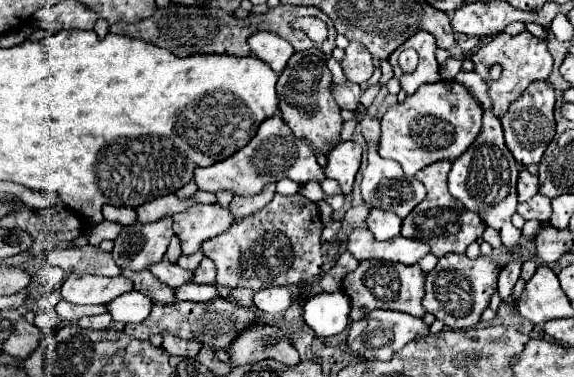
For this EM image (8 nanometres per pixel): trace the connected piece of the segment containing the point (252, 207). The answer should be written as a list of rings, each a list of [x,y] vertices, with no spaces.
[[[268,185],[262,189],[260,195],[254,197],[234,197],[230,203],[230,213],[234,219],[242,219],[248,215],[254,215],[256,211],[260,211],[264,205],[268,205],[274,197],[274,187],[276,185]]]

